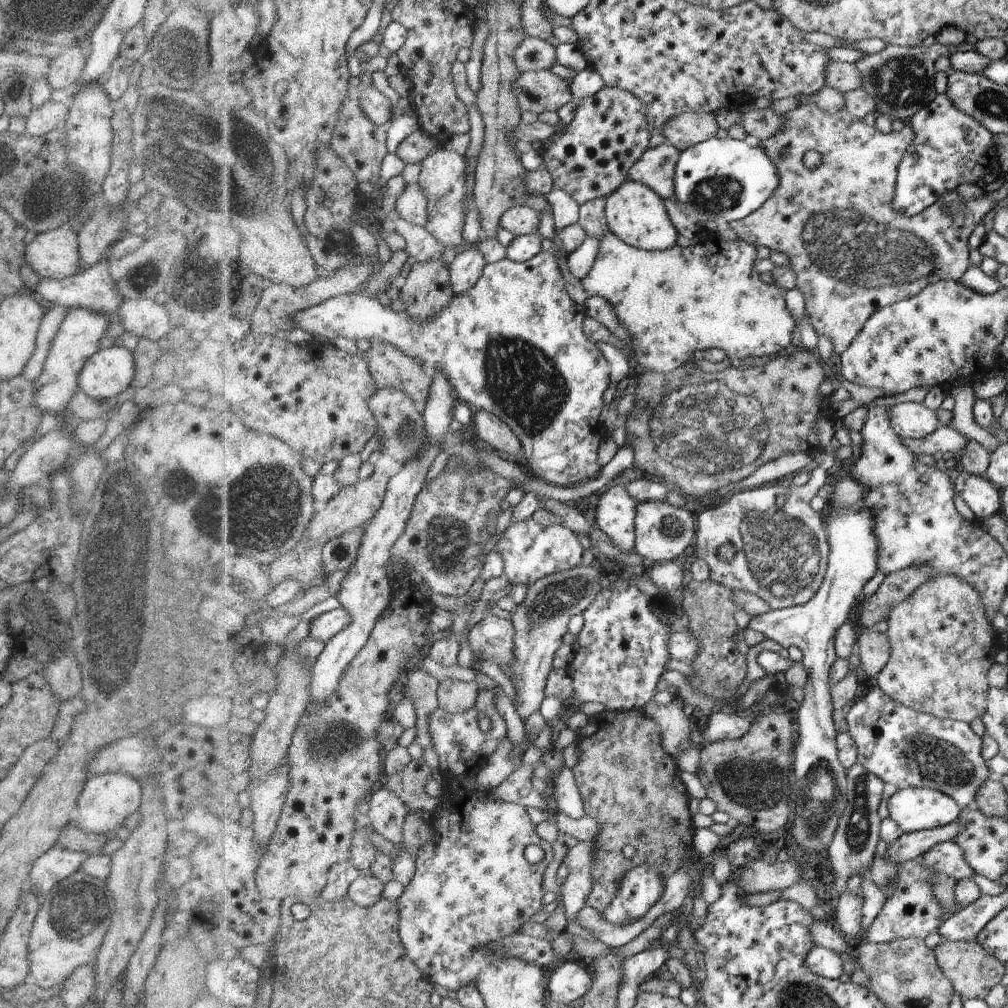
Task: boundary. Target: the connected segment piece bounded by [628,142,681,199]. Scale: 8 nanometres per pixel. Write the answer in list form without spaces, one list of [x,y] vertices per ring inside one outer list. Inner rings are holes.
[[[668,142],[648,148],[640,160],[635,162],[628,177],[658,191],[660,198],[675,199],[674,174],[680,153],[681,151]]]

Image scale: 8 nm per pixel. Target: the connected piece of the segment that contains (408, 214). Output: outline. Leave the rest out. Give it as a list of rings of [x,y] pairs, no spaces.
[[[408,184],[397,200],[395,214],[404,220],[427,227],[430,222],[429,198],[421,184]]]

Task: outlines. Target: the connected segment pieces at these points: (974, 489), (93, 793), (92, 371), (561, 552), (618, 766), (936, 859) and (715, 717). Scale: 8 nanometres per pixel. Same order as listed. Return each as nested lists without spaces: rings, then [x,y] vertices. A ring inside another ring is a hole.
[[[966,471],[956,473],[956,494],[962,497],[970,510],[974,512],[976,520],[984,520],[988,516],[1001,513],[1001,492],[988,478],[973,475]]]
[[[107,773],[90,777],[77,799],[74,824],[84,833],[122,833],[124,822],[141,806],[141,784],[130,775]]]
[[[112,346],[105,350],[98,350],[81,368],[79,375],[79,391],[96,400],[114,402],[116,397],[124,393],[132,383],[135,372],[133,352],[124,346]]]
[[[527,517],[508,526],[495,544],[502,560],[504,574],[513,585],[526,584],[530,587],[540,578],[577,567],[582,562],[582,546],[576,534],[562,525],[544,526]]]
[[[606,710],[600,728],[592,728],[583,734],[577,745],[581,756],[571,770],[581,794],[585,814],[596,820],[600,827],[597,838],[593,840],[595,850],[591,892],[586,905],[602,913],[613,902],[624,874],[640,864],[656,868],[656,872],[664,878],[686,862],[694,868],[690,872],[698,872],[694,848],[696,827],[690,821],[692,814],[688,810],[690,795],[682,783],[675,758],[663,749],[658,722],[644,715],[641,710]]]
[[[954,841],[940,842],[932,846],[928,852],[922,854],[920,860],[924,866],[932,868],[939,875],[952,876],[956,881],[962,878],[972,879],[975,874],[974,869],[964,860],[964,851],[959,843]]]
[[[729,709],[709,714],[709,721],[702,737],[707,743],[742,738],[750,730],[751,718],[738,716]]]

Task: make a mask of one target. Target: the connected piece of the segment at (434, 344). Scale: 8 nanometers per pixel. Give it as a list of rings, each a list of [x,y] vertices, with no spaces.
[[[540,251],[534,258],[527,260],[523,263],[514,262],[507,257],[499,260],[495,263],[487,264],[482,271],[482,276],[478,279],[478,282],[468,290],[468,294],[464,296],[455,296],[452,304],[442,314],[438,314],[436,318],[432,320],[414,320],[410,313],[402,307],[398,310],[398,307],[392,304],[390,306],[384,306],[378,298],[370,298],[362,293],[350,293],[336,298],[328,299],[315,307],[308,308],[302,312],[296,314],[296,326],[302,328],[311,333],[313,336],[326,336],[330,340],[342,336],[343,338],[351,338],[352,340],[364,340],[364,338],[370,342],[374,340],[382,340],[382,342],[388,342],[388,344],[394,344],[399,350],[406,354],[409,359],[419,359],[425,366],[431,370],[442,370],[448,374],[450,382],[454,384],[457,395],[461,402],[467,403],[467,405],[474,411],[486,410],[490,414],[496,414],[500,420],[503,420],[521,442],[521,447],[524,448],[525,462],[528,461],[530,468],[533,470],[533,474],[546,480],[552,485],[558,485],[560,487],[569,487],[578,485],[579,483],[587,482],[590,479],[594,479],[594,476],[598,474],[600,470],[600,464],[598,464],[598,448],[600,442],[605,440],[604,435],[600,432],[600,428],[596,428],[596,422],[592,424],[590,420],[592,418],[598,418],[600,416],[600,410],[604,406],[604,390],[610,386],[610,380],[608,380],[608,374],[610,374],[610,366],[606,362],[606,357],[600,348],[596,346],[596,342],[592,342],[590,338],[586,338],[584,330],[582,330],[582,320],[585,318],[585,313],[578,304],[574,304],[574,300],[568,296],[566,292],[566,286],[564,286],[564,278],[558,270],[558,264],[556,264],[556,258],[552,256],[551,252]]]

